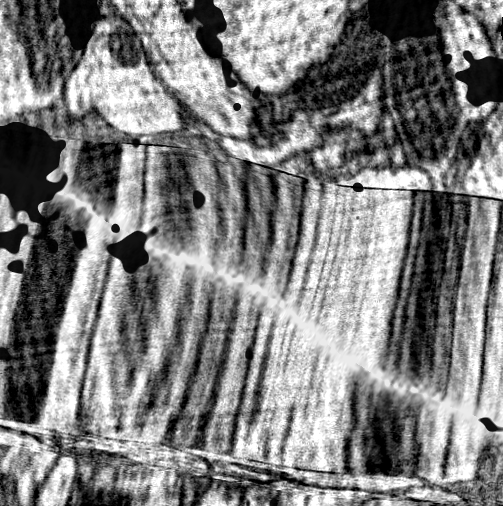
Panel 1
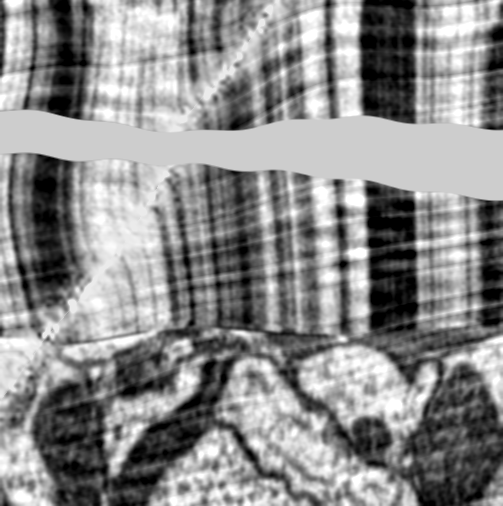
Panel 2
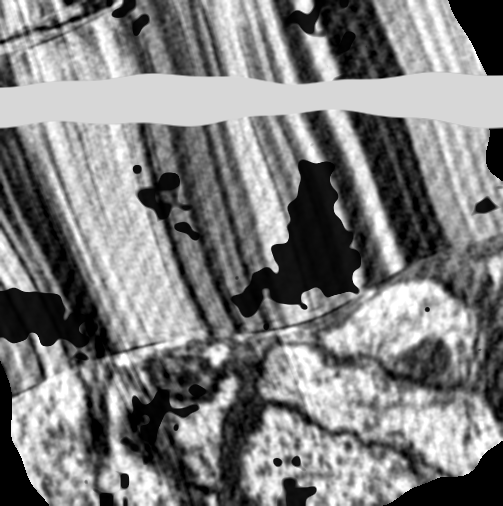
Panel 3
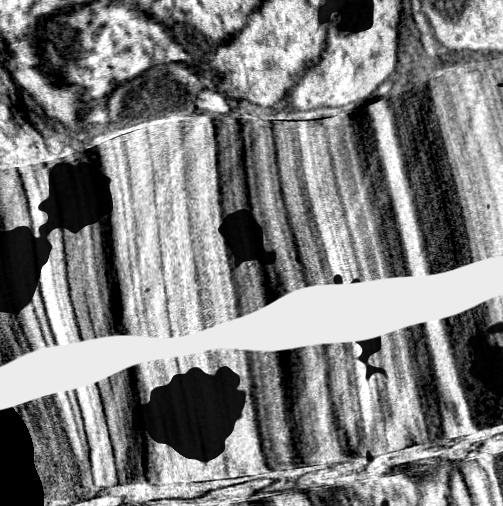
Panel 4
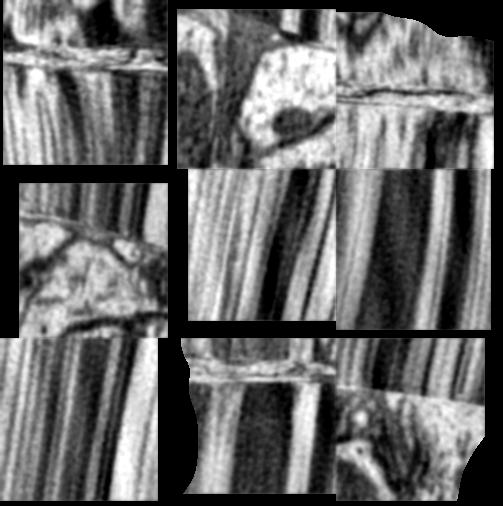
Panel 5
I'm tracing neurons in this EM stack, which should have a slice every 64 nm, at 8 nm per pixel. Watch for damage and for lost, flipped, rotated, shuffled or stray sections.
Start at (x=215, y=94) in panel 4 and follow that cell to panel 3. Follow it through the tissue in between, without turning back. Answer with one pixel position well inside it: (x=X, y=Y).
(x=213, y=357)

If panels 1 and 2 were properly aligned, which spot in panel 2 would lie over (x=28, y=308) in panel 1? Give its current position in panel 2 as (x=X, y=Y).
(x=401, y=85)

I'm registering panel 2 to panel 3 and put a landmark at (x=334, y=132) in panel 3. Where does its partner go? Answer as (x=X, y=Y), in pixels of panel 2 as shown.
(x=346, y=187)

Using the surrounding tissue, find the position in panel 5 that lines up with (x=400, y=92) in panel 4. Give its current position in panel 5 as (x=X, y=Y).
(x=264, y=23)

